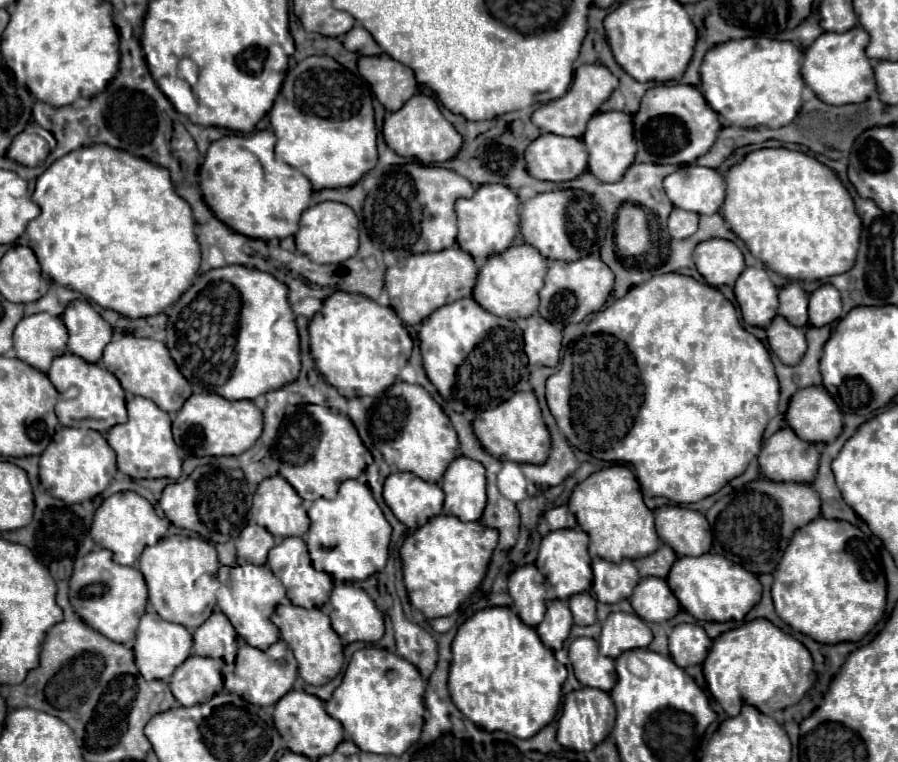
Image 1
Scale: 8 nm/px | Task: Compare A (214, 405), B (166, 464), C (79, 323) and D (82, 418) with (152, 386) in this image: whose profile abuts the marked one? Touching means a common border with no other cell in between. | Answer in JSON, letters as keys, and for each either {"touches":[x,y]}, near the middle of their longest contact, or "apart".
{"A":{"touches":[182,404]},"B":{"touches":[157,405]},"C":{"touches":[104,348]},"D":{"touches":[114,375]}}

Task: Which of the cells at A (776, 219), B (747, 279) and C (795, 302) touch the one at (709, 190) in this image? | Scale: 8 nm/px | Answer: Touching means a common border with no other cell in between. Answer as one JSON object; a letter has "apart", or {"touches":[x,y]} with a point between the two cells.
{"A":{"touches":[724,192]},"B":"apart","C":"apart"}

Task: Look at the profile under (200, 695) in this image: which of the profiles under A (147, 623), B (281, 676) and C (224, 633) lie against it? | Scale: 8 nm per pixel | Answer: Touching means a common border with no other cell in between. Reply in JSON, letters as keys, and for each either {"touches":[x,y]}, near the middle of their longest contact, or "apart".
{"A":{"touches":[178,666]},"B":{"touches":[222,674]},"C":{"touches":[209,657]}}

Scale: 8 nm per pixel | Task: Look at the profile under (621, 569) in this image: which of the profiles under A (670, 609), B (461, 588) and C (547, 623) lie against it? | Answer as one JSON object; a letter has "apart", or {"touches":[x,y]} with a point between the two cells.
{"A":{"touches":[634,589]},"B":"apart","C":"apart"}

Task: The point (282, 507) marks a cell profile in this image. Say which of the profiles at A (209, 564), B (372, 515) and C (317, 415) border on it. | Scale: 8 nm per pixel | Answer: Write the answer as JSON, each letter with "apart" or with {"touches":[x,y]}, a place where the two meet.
{"A":"apart","B":{"touches":[309,522]},"C":{"touches":[291,485]}}

